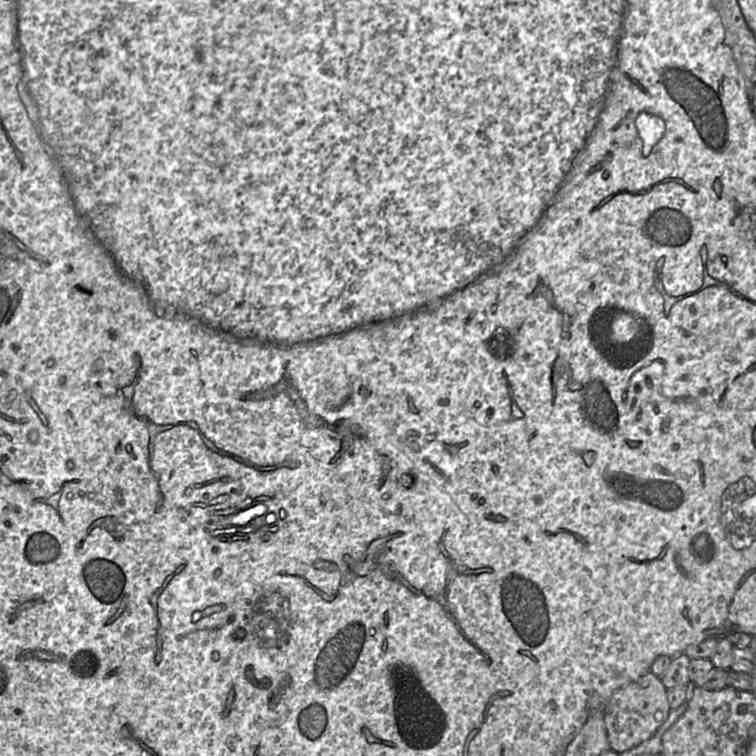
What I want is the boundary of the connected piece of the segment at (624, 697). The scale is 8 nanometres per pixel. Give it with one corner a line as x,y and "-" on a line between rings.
651,671
617,689
611,695
604,711
610,749
620,754
649,740
667,720
669,713
667,688

